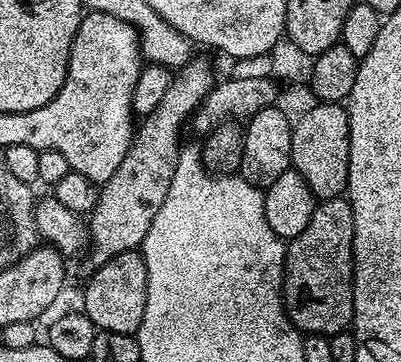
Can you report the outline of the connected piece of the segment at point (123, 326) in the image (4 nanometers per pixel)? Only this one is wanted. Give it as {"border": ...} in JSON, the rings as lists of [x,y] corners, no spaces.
{"border":[[[140,251],[115,254],[101,268],[92,273],[85,288],[83,311],[87,318],[103,332],[134,335],[143,322],[143,310],[147,310],[147,266]]]}

